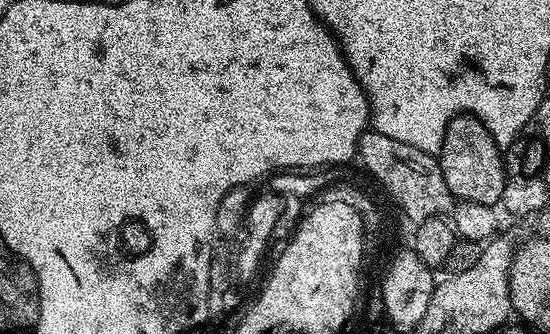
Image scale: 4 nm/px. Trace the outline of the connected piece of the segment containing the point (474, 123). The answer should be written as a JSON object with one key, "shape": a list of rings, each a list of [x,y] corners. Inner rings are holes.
{"shape":[[[460,114],[448,122],[437,159],[445,174],[445,186],[449,186],[456,201],[468,200],[492,206],[502,201],[508,177],[505,156],[491,131],[476,116]]]}

